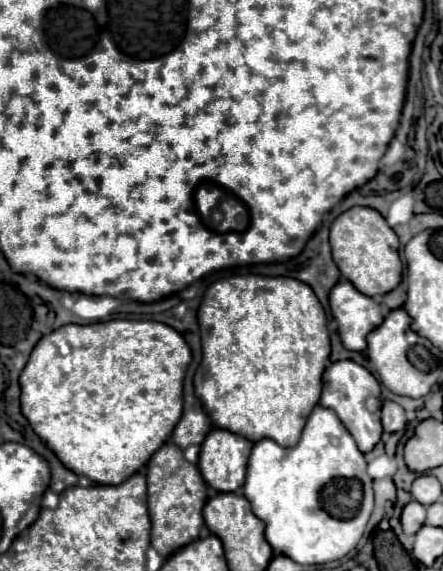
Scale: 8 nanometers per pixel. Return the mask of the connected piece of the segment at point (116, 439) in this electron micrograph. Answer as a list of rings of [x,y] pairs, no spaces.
[[[110,320],[110,322],[94,322],[94,324],[84,324],[84,326],[82,324],[66,324],[46,336],[42,336],[40,342],[34,346],[34,350],[28,358],[28,364],[20,374],[20,388],[22,388],[20,408],[22,408],[22,414],[28,418],[32,430],[40,436],[40,440],[58,456],[58,460],[68,470],[72,470],[78,476],[86,476],[96,484],[116,486],[116,484],[122,484],[124,480],[128,480],[132,474],[136,474],[142,466],[146,466],[150,456],[168,440],[168,434],[172,434],[174,426],[178,424],[178,420],[182,416],[182,380],[184,380],[184,372],[186,372],[190,360],[192,360],[190,346],[182,338],[182,334],[162,322]]]

